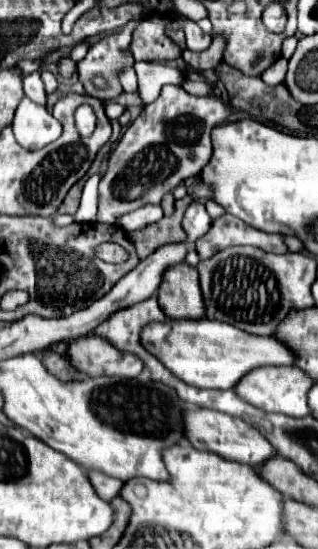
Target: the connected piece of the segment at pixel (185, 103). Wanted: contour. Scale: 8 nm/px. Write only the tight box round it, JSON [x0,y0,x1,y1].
[98,85,230,225]

